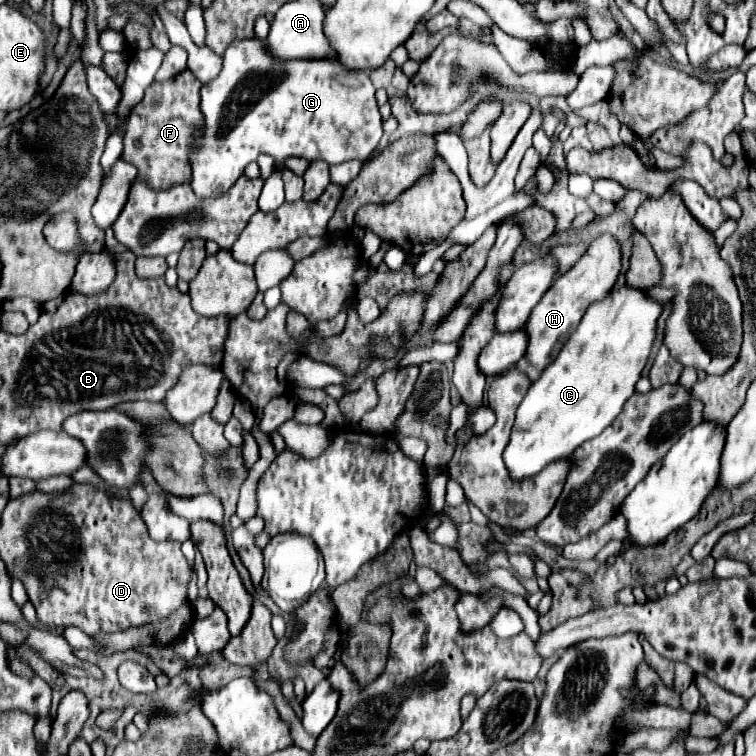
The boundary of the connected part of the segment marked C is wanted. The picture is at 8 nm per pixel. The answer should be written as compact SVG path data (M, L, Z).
M622 286L604 300L590 304L578 330L560 350L558 358L532 382L516 410L504 464L512 480L536 476L550 462L570 456L580 444L602 434L622 412L652 350L660 304L646 298L642 288Z

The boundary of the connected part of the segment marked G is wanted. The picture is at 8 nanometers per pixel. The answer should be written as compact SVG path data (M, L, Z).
M258 38L234 42L224 54L224 66L218 78L202 86L200 108L204 114L204 140L200 148L190 154L192 190L200 200L222 196L260 152L270 154L278 164L282 164L286 156L324 160L328 164L340 164L352 158L360 162L366 160L382 138L382 116L374 92L372 80L364 70L348 70L336 58L284 62L268 56L266 46Z

